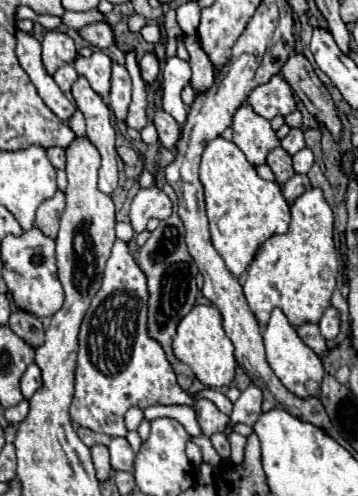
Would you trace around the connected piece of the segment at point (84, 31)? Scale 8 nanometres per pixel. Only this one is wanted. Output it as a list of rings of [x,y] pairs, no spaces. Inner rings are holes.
[[[108,22],[88,24],[88,26],[80,28],[78,34],[80,34],[86,42],[90,42],[92,46],[96,46],[96,48],[100,48],[100,50],[104,50],[104,48],[108,48],[108,46],[112,46],[112,44],[116,42],[114,30],[112,30],[112,26],[110,26]]]

